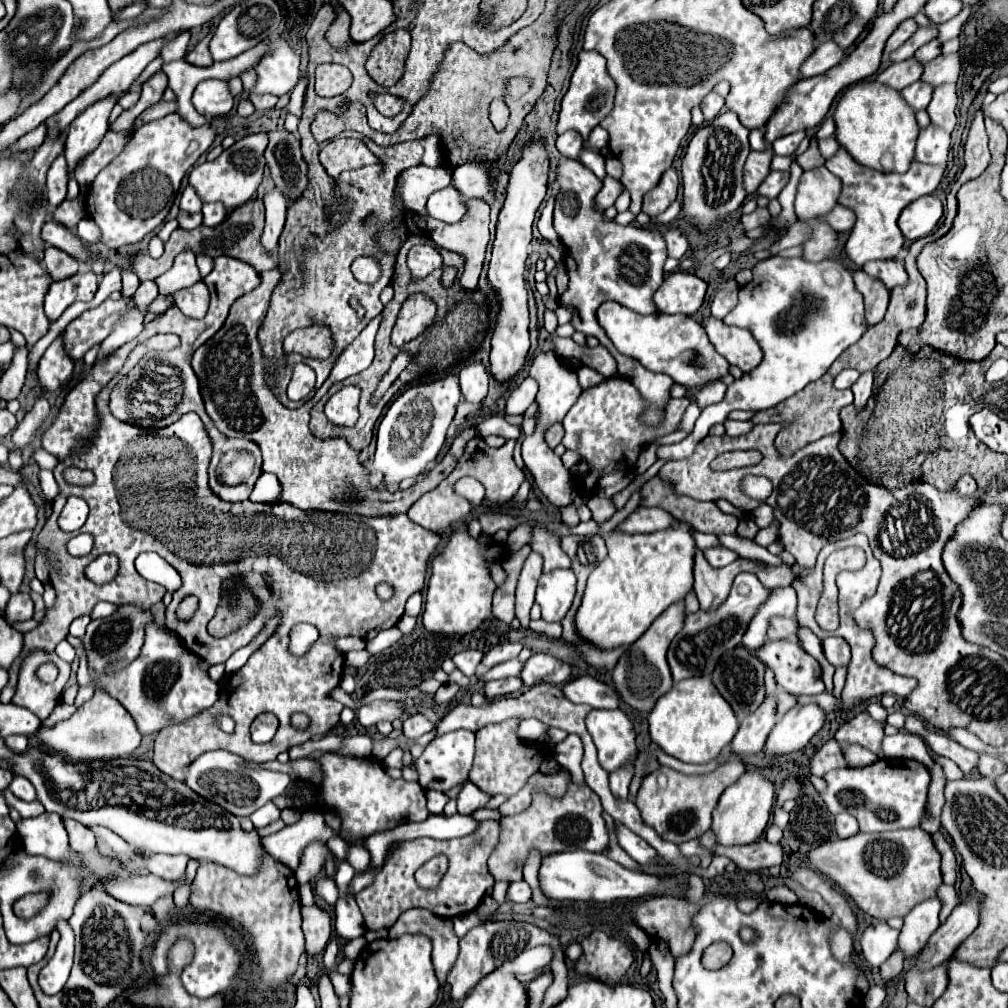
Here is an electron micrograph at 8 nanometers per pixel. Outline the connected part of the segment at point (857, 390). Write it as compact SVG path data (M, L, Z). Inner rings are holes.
M865 372L859 376L859 380L853 384L853 394L855 394L855 400L853 400L853 406L857 410L863 410L869 396L871 396L871 390L873 390L873 372Z

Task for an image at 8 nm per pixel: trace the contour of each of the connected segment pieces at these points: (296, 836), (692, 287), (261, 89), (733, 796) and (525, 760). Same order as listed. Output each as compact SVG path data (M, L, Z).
M307 810L295 824L285 826L275 834L261 836L261 846L265 848L265 854L277 858L279 862L295 870L299 864L301 850L311 840L329 840L331 836L335 836L335 832L323 822L323 814Z
M673 272L665 278L653 300L663 314L695 314L703 304L707 284L689 272Z
M281 40L275 42L275 50L267 54L257 66L257 86L255 94L275 94L283 96L295 88L299 82L299 56Z
M761 770L745 772L733 786L729 786L721 794L719 804L713 810L711 830L715 834L717 844L721 844L721 846L737 846L737 844L755 842L763 834L763 830L767 828L773 802L775 802L775 788L767 780L767 776Z
M505 720L501 724L489 724L477 732L477 750L469 780L491 796L517 794L527 784L527 780L539 770L543 758L549 754L547 748L539 744L525 744L521 738L517 738L517 724L519 720Z

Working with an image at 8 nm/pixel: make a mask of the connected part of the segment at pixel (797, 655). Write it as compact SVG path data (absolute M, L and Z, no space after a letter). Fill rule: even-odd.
M767 640L755 656L773 670L777 686L793 696L825 690L819 662L793 640Z

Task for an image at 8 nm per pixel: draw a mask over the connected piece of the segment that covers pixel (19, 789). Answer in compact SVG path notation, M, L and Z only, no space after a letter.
M15 776L15 778L13 778L13 782L9 784L9 790L11 790L17 798L21 798L21 800L25 800L25 802L33 802L33 800L37 798L33 784L29 784L29 780L21 780L21 776Z

